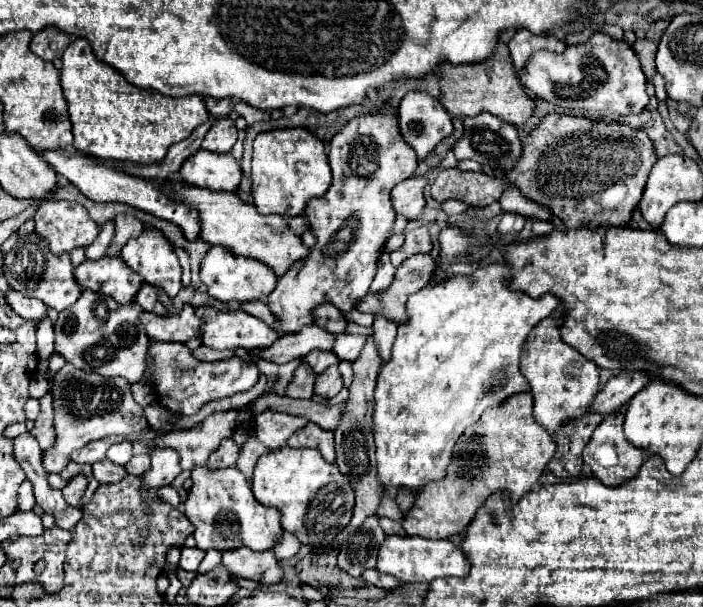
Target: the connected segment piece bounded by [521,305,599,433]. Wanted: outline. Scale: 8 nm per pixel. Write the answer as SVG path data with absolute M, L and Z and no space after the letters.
M559 305L533 329L533 333L529 335L529 343L525 343L525 353L521 353L521 373L529 379L535 399L535 421L551 433L565 421L585 415L587 407L599 391L599 367L561 341L559 327L563 325L563 319L565 307Z

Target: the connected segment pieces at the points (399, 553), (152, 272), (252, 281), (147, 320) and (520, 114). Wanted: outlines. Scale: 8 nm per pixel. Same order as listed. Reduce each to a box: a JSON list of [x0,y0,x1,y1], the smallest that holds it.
[[377,535,471,583],[121,229,181,295],[201,247,277,303],[141,305,201,343],[437,41,533,125]]

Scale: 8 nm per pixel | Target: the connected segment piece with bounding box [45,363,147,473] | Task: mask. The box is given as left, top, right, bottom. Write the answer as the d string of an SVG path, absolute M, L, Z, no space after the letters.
M69 363L53 377L51 393L55 397L55 447L45 453L47 473L61 473L69 463L69 453L107 435L129 435L145 429L143 407L131 395L131 383L123 377L101 377L85 373Z

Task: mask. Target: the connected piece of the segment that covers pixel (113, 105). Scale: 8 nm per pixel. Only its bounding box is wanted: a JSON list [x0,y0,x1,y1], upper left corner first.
[61,39,209,163]

